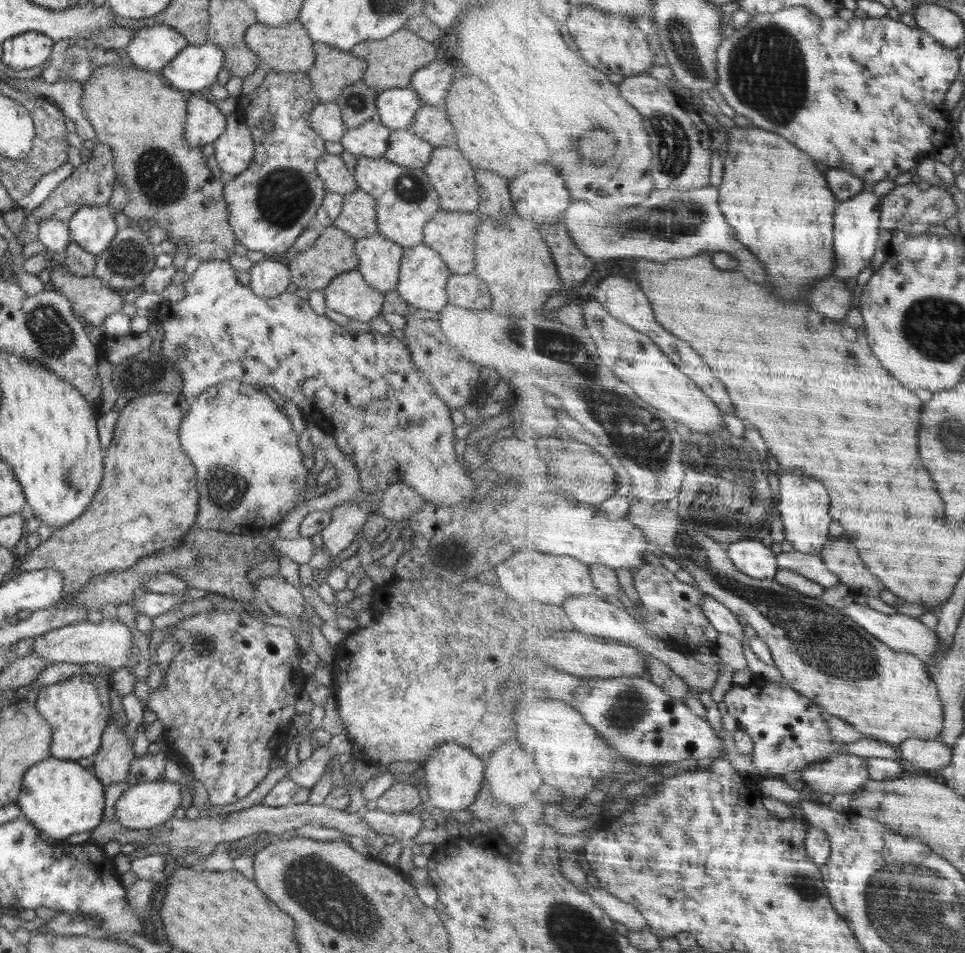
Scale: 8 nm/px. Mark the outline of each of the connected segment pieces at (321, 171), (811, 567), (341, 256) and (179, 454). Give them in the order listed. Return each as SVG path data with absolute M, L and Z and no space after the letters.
M324 154L316 162L316 170L329 191L346 195L359 189L355 174L346 168L340 155Z
M793 550L780 553L778 562L780 562L780 569L792 569L828 588L843 584L840 575L830 570L822 554Z
M326 227L325 233L315 240L312 248L308 248L306 252L295 253L287 264L291 274L291 282L309 292L323 291L335 276L357 270L359 260L358 255L354 252L354 244L354 238L343 230L336 227Z
M171 393L142 396L122 408L114 439L104 457L102 490L96 494L90 508L86 508L86 514L80 514L74 522L62 528L52 528L47 540L40 542L35 549L29 550L26 556L20 558L17 570L31 572L56 569L64 575L64 592L70 595L84 589L94 577L131 567L147 555L178 544L188 534L188 530L195 526L200 510L196 468L192 466L192 460L184 454L180 444L179 429L189 408L186 397Z

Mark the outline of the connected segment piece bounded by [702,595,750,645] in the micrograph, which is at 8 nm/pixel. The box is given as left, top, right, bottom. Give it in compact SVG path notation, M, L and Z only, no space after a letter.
M706 596L704 600L704 611L710 617L712 624L724 634L732 634L746 645L750 644L746 637L746 628L744 628L744 621L726 604L716 600L714 596Z

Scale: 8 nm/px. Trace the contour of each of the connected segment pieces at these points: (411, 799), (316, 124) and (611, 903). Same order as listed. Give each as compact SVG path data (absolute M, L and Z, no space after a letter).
M396 780L376 800L376 808L394 814L400 814L400 812L412 813L412 810L420 804L418 791L418 786L414 786L406 781Z
M335 102L316 104L309 113L308 124L320 133L325 141L330 142L340 142L347 130L344 119L342 119L342 111Z
M587 884L585 890L604 908L615 921L624 923L630 930L646 930L651 928L648 918L639 912L632 904L613 896L601 885Z

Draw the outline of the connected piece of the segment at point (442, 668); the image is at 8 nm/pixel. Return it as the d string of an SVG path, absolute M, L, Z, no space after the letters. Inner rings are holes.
M422 577L422 579L402 579L394 580L392 584L382 584L376 588L371 598L373 605L373 620L374 625L370 627L358 627L358 630L353 633L347 634L342 643L336 647L334 660L332 662L331 671L334 677L334 696L338 702L337 712L339 712L340 718L344 723L344 732L350 736L350 741L354 744L354 751L356 754L360 754L360 760L366 763L374 763L377 766L387 765L393 762L410 762L421 763L430 758L430 752L440 746L440 744L446 744L446 742L452 742L460 744L466 747L470 752L477 754L479 757L485 759L498 748L504 744L504 740L510 740L516 736L516 722L514 722L514 706L522 700L522 698L538 698L536 694L542 694L542 698L552 698L552 700L562 700L566 704L574 705L574 702L578 702L576 699L576 690L582 688L586 684L586 677L579 677L574 673L566 672L560 668L556 668L550 663L540 657L540 653L534 649L534 651L528 651L528 649L522 649L523 643L533 641L536 643L538 640L544 640L555 636L564 634L564 632L576 632L576 624L570 615L566 612L563 605L555 605L554 603L543 603L540 601L528 601L527 603L519 603L514 600L506 591L502 590L498 584L484 584L482 580L478 579L478 582L474 578L464 579L460 585L454 585L454 583L448 583L446 579L442 577ZM416 596L420 598L426 598L430 600L428 606L424 608L416 608Z

